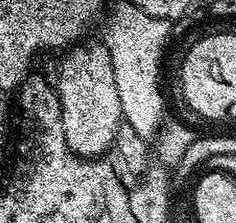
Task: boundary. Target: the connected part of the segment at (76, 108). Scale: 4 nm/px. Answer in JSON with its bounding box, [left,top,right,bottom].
[54,39,124,158]

